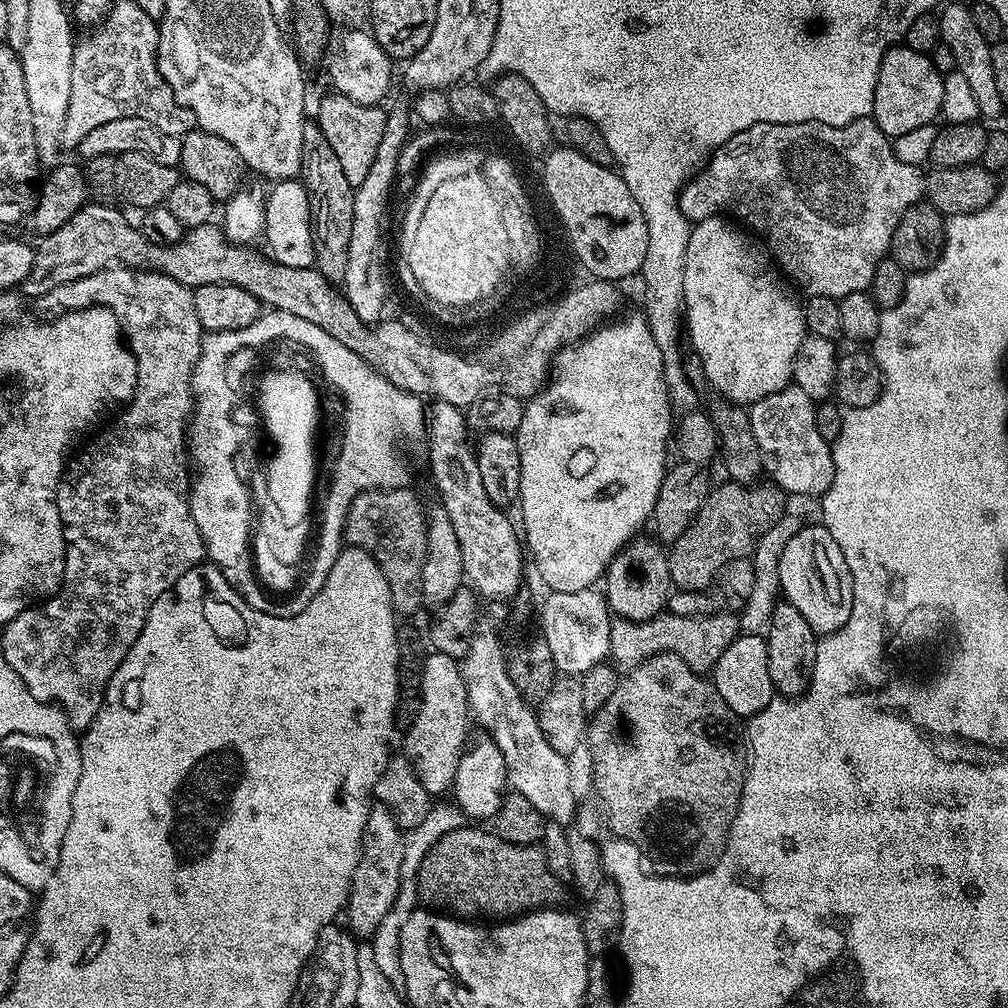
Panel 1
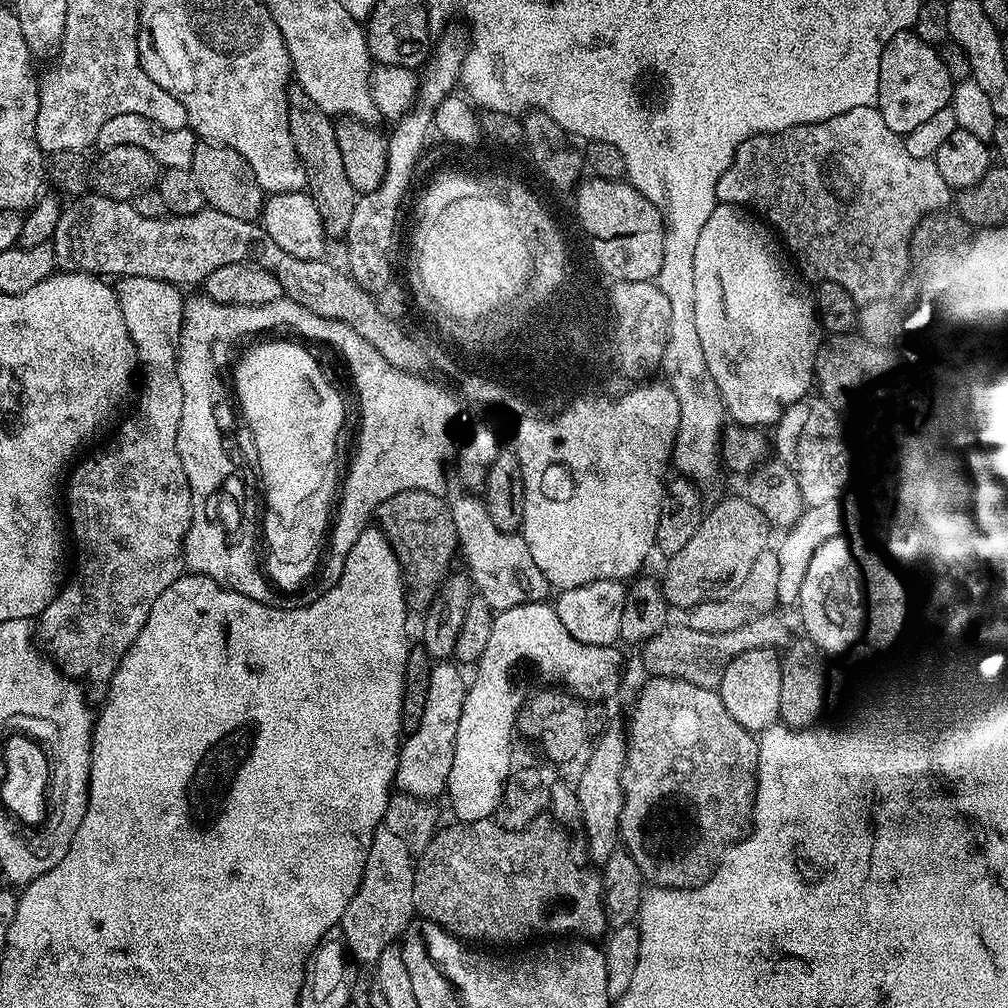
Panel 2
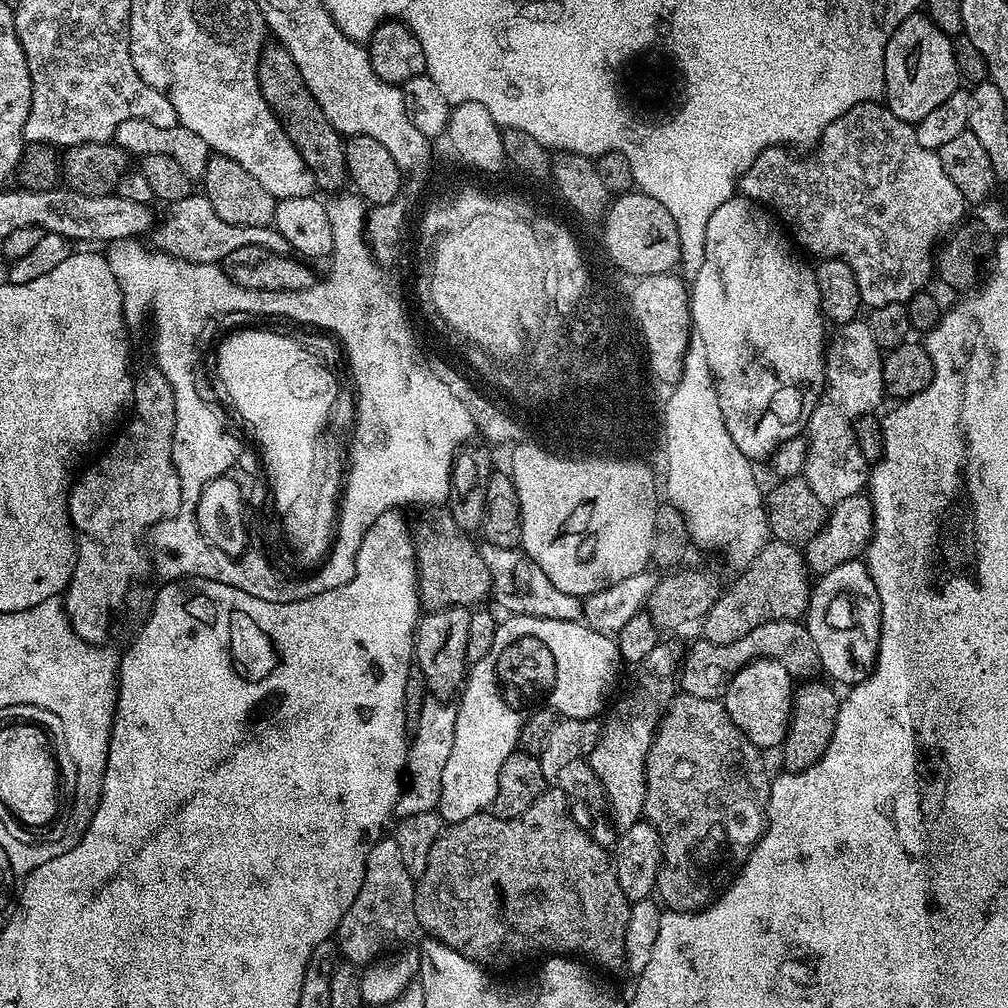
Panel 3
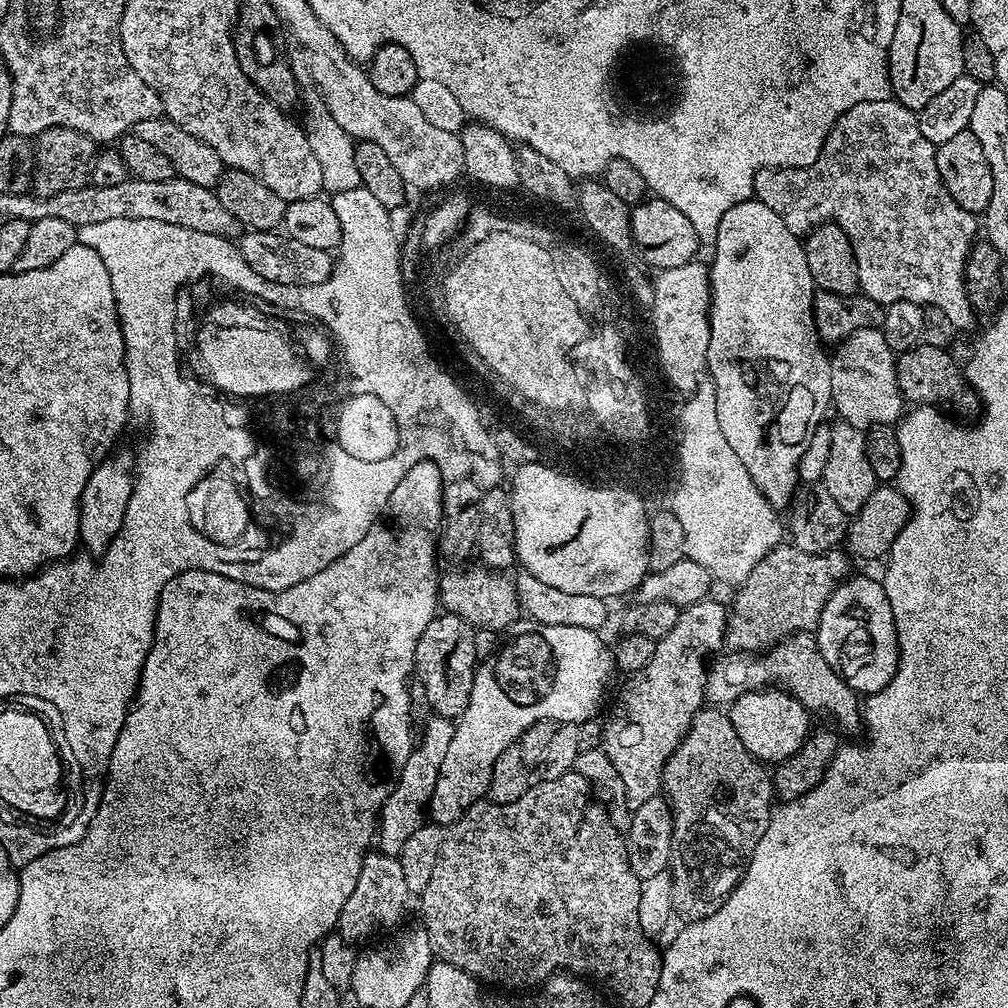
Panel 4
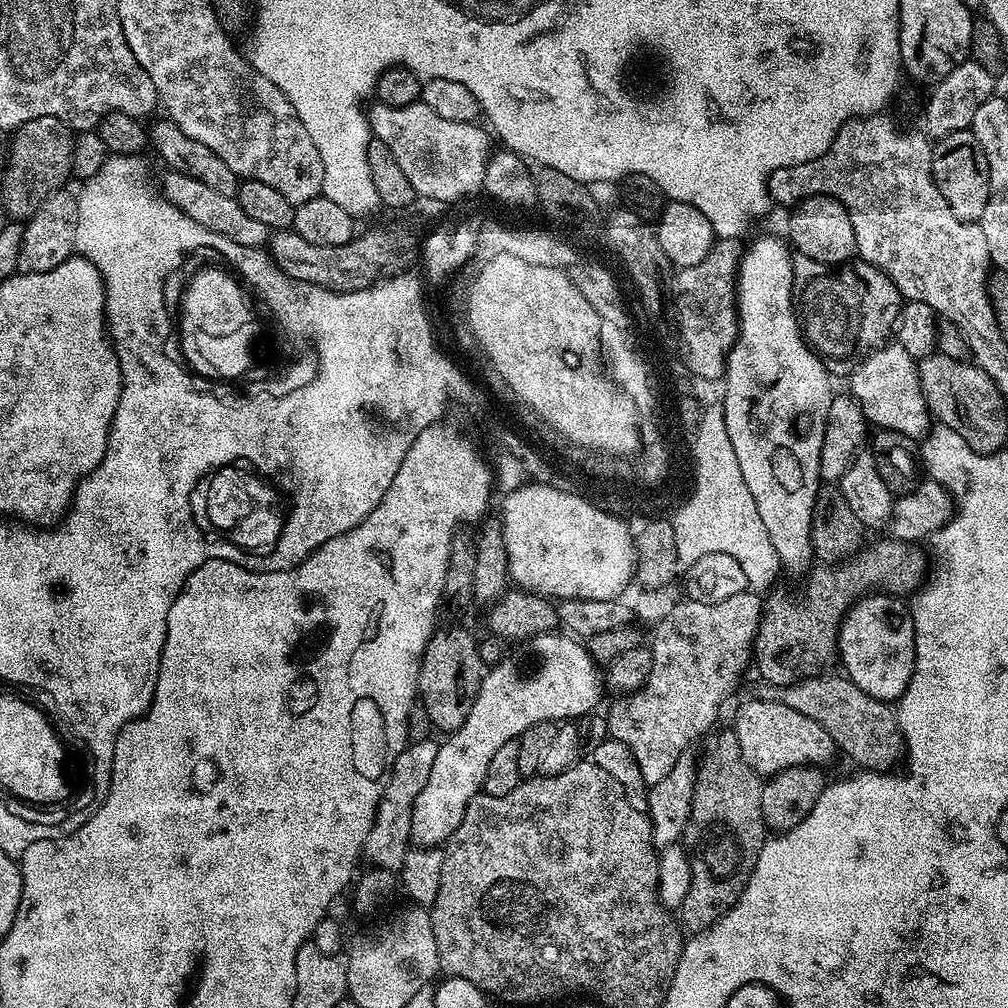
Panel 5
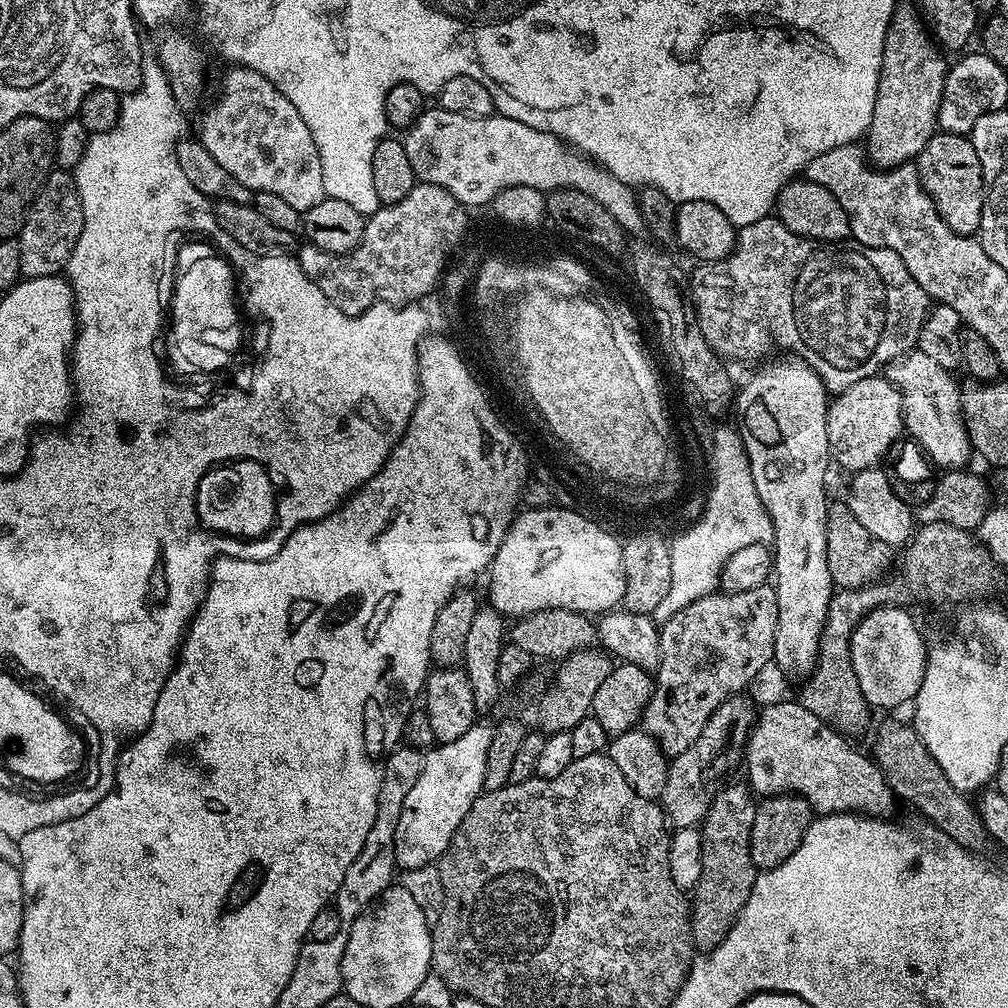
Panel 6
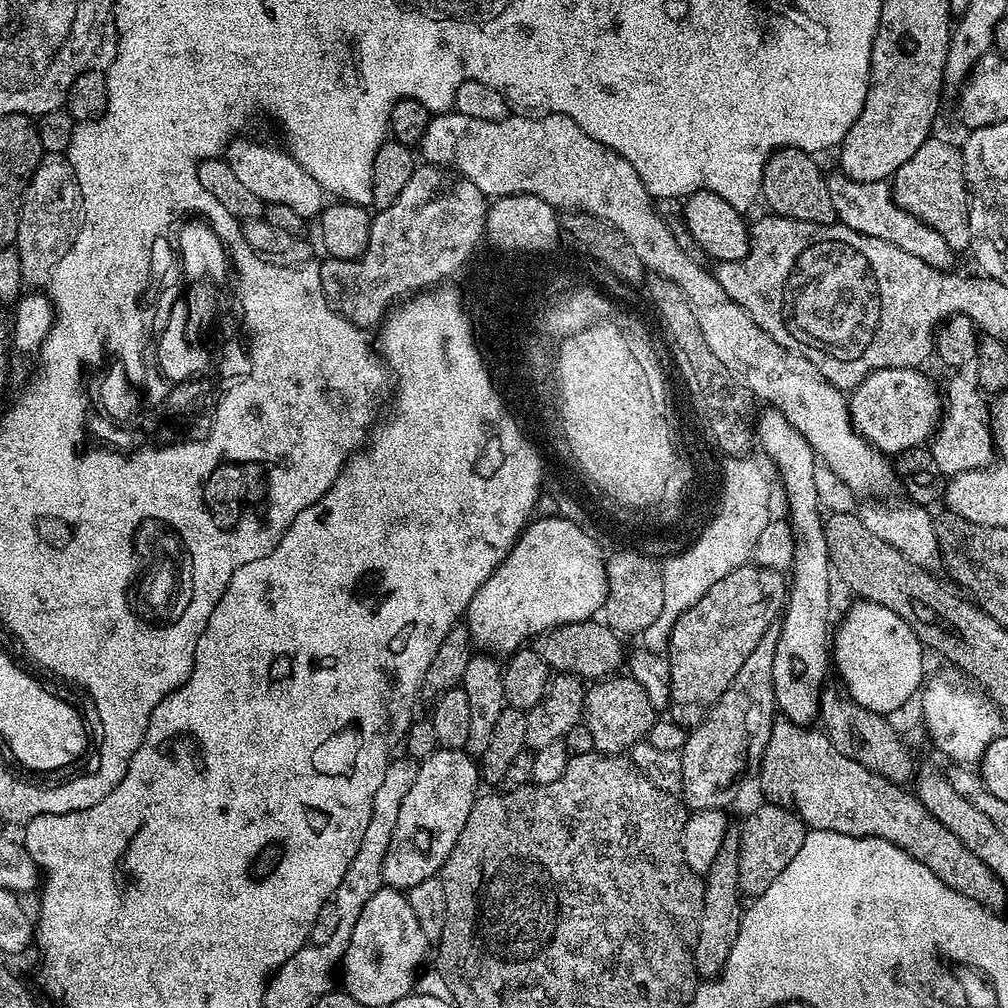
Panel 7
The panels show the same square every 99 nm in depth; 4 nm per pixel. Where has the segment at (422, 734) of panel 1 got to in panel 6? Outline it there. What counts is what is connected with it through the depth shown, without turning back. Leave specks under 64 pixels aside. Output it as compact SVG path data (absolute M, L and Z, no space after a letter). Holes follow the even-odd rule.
M397 746L388 753L384 762L382 790L378 794L378 814L374 818L374 826L366 838L366 846L362 846L358 858L354 858L350 870L346 870L346 878L342 878L342 886L338 886L334 897L334 907L337 914L340 915L341 925L352 925L354 921L356 921L357 916L359 916L373 900L377 900L386 889L392 887L394 883L394 877L392 877L392 875L398 872L396 855L394 854L394 838L398 830L398 818L402 814L402 806L406 802L406 794L410 794L410 786L414 786L414 782L418 782L418 774L422 774L423 765L424 752L419 748Z

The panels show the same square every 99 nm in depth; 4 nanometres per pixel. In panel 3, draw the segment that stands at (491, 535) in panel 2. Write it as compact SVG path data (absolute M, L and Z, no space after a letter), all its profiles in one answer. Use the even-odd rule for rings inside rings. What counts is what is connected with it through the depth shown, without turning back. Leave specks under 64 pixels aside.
M487 542L479 545L486 570L490 574L491 599L496 599L497 609L505 608L505 613L514 616L533 616L551 620L580 620L582 616L581 597L562 594L546 574L520 548L499 548ZM500 607L500 608L499 608Z

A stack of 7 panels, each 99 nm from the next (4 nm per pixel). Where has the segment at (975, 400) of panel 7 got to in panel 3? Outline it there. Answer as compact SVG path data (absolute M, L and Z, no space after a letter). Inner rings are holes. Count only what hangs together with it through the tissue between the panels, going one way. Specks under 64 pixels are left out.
M857 318L850 323L839 325L835 329L836 334L829 339L825 347L824 381L827 401L835 406L848 419L856 419L875 413L876 409L885 397L884 379L882 378L883 353L870 332L867 321Z

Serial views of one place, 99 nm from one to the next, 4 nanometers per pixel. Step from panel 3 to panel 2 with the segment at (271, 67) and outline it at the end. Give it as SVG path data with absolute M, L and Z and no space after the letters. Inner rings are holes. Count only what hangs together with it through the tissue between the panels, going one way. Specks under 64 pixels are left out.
M292 86L287 89L287 94L286 122L290 122L290 138L294 138L294 150L306 170L306 191L314 198L314 206L318 206L325 237L344 238L350 218L353 217L358 194L354 186L350 186L350 178L346 178L346 169L342 167L342 154L338 151L333 117L326 115L314 103L314 98L306 94L306 90Z

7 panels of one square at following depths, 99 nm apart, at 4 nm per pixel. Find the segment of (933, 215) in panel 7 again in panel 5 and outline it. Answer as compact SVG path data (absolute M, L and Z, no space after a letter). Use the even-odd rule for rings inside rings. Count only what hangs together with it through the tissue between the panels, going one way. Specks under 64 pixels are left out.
M971 130L951 132L933 143L932 181L942 190L942 198L946 198L959 220L978 222L982 219L988 201L990 174L986 154L982 154L982 146L978 146L978 138L974 138Z

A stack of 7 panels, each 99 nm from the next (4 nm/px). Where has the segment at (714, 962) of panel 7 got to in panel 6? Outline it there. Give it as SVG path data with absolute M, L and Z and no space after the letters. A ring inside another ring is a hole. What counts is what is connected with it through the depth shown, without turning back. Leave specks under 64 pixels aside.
M725 783L719 789L721 792L717 791L713 795L708 812L699 825L702 838L702 874L695 888L691 889L690 907L692 909L692 942L700 950L717 948L723 942L726 934L734 926L738 914L746 906L746 898L750 898L750 890L758 875L756 863L752 861L750 854L750 830L754 830L757 801L747 783L727 784Z

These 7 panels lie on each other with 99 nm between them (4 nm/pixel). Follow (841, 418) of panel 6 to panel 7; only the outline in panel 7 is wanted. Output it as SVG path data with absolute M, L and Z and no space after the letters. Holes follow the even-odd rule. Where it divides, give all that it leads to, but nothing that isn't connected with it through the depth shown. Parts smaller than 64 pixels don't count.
M908 367L872 371L849 395L848 412L856 432L887 456L923 447L937 431L940 394L935 384L922 373Z

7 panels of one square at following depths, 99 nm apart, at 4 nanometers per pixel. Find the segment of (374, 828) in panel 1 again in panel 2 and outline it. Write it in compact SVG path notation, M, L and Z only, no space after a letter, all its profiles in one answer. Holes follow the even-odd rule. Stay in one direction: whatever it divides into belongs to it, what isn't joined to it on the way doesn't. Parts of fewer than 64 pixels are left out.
M377 828L366 854L362 882L338 925L338 932L344 935L344 944L352 951L354 959L368 966L375 965L379 955L403 937L414 919L415 873L414 853L408 849L406 842L390 834L388 828Z

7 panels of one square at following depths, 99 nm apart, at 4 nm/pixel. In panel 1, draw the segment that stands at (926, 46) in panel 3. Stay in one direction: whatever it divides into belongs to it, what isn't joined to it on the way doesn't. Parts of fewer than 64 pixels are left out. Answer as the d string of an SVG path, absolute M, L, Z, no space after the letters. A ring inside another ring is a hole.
M893 46L882 58L878 70L878 82L874 86L874 106L871 119L885 132L889 138L895 138L906 134L918 126L926 126L933 123L940 116L942 106L942 86L944 76L933 66L929 53L910 50L903 46Z

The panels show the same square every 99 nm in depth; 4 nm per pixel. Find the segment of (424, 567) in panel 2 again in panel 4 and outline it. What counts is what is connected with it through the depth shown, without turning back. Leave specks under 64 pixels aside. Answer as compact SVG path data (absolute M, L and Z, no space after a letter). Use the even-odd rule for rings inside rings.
M475 566L476 568L465 567L462 570L452 570L456 572L448 572L439 577L438 580L438 600L442 605L445 613L460 616L466 623L472 625L473 628L485 628L486 630L494 630L498 634L503 633L503 628L508 628L515 622L519 616L522 616L520 600L516 597L516 586L511 579L507 580L507 575L491 571L483 566Z

